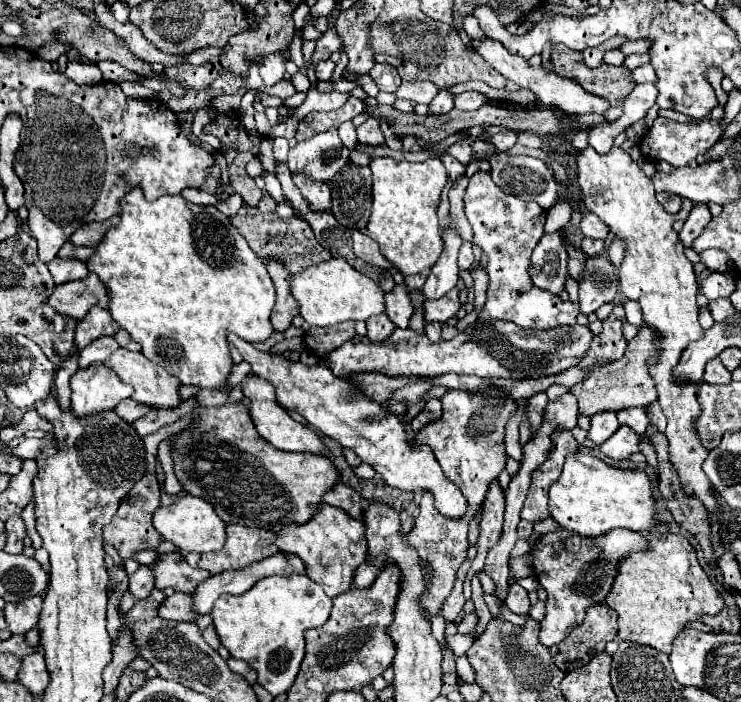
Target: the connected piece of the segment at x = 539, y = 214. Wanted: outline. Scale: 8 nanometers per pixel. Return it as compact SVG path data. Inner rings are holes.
M477 171L469 179L465 193L465 215L473 227L473 245L481 249L489 259L487 275L489 289L483 311L479 313L481 321L513 321L521 329L553 329L559 325L575 325L579 307L571 301L563 303L549 291L541 291L529 279L529 259L543 235L545 227L545 209L533 201L521 201L515 195L503 193L485 171Z

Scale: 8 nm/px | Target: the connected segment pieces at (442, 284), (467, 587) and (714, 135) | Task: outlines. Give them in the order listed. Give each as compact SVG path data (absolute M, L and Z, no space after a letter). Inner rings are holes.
M449 227L445 231L445 251L439 257L439 261L431 267L425 285L423 285L423 295L425 299L441 299L447 291L451 291L457 281L459 281L459 269L457 269L457 251L461 247L461 237Z
M493 479L493 483L489 483L489 491L487 491L487 497L485 497L483 509L481 509L477 554L472 561L463 585L463 594L466 600L470 600L472 597L471 579L477 572L484 570L486 553L488 553L489 547L499 541L501 525L503 525L503 509L505 509L503 489L499 485L499 479Z
M657 117L653 127L639 141L639 149L641 149L641 153L645 153L645 157L649 157L653 161L661 159L661 161L669 161L673 167L685 167L697 155L707 153L721 139L721 133L723 133L721 119L711 119L709 117L709 119L703 119L699 123L679 123L679 121Z

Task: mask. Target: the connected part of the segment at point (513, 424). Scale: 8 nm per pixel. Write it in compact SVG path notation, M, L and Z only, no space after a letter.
M523 405L517 407L515 417L509 419L507 427L505 427L505 451L509 457L513 459L521 459L521 445L519 445L519 423L521 423L521 415L523 415Z

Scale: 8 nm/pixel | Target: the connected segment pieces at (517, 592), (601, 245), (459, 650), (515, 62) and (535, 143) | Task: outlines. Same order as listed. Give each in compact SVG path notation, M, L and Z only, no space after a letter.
M517 583L511 585L509 595L505 597L505 605L507 605L513 613L517 613L517 615L529 615L529 609L531 609L527 591L525 591L521 585L517 585Z
M583 239L581 241L581 249L583 249L583 253L587 253L589 257L595 257L595 255L601 255L603 251L605 251L605 241L603 239Z
M475 629L471 631L471 633L467 633L467 635L451 635L451 637L447 637L447 647L453 651L453 655L455 657L461 657L461 655L467 655L467 651L469 651L469 647L473 647L473 643L475 643Z
M485 39L485 41L471 41L473 43L473 49L493 67L497 69L505 79L517 83L519 87L525 87L529 91L533 91L537 95L537 101L545 107L557 107L565 113L571 113L571 115L585 115L585 113L607 113L611 103L607 99L601 99L597 95L589 95L579 83L573 83L571 79L565 79L553 71L545 71L543 67L531 67L525 59L505 51L505 47L501 47L501 43L493 41L493 39Z
M522 131L518 133L517 142L528 148L542 148L542 137L538 137L538 134L531 131Z

